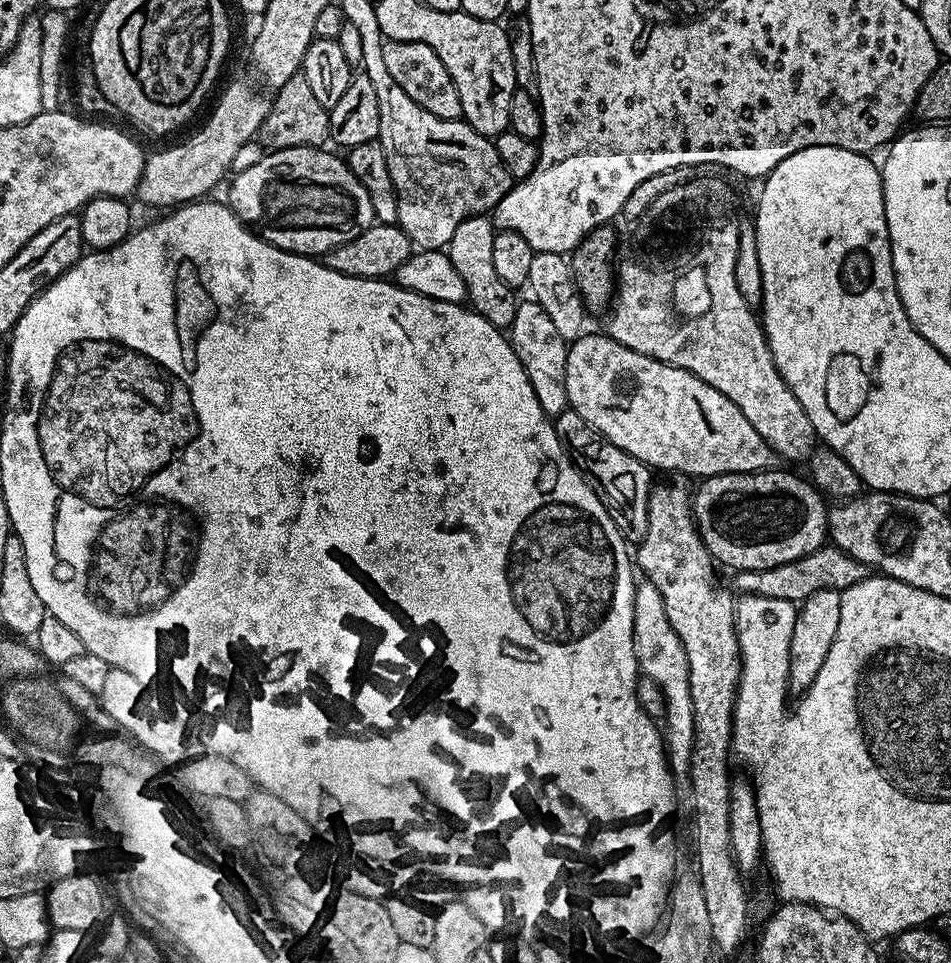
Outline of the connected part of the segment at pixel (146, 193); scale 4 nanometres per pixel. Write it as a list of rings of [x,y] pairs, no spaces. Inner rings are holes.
[[[234,82],[227,86],[221,94],[210,118],[204,126],[184,142],[166,148],[154,154],[149,153],[144,162],[143,174],[137,188],[137,197],[148,206],[160,206],[168,210],[173,207],[183,206],[187,203],[209,195],[209,192],[232,168],[232,162],[238,154],[238,149],[247,141],[253,139],[260,131],[261,124],[269,113],[271,101],[258,92],[250,90],[246,82]]]

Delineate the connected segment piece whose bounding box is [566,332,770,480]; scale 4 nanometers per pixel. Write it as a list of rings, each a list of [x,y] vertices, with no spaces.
[[[586,332],[580,335],[577,340],[569,343],[566,360],[566,390],[571,411],[581,414],[582,418],[590,423],[592,429],[598,430],[608,441],[614,443],[614,446],[618,446],[619,449],[625,450],[632,457],[638,458],[651,469],[663,468],[662,472],[666,474],[685,475],[689,478],[701,480],[721,476],[724,473],[764,471],[764,464],[770,462],[769,444],[762,438],[762,434],[752,427],[752,423],[747,420],[742,410],[730,398],[726,398],[721,391],[715,390],[709,383],[702,381],[694,374],[690,374],[689,371],[682,370],[681,367],[670,366],[660,359],[639,354],[638,351],[630,350],[629,347],[622,346],[618,341],[610,339],[607,333],[589,334],[589,332]]]

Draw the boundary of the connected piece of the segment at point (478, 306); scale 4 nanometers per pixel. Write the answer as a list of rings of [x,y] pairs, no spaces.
[[[487,215],[471,216],[458,222],[458,230],[454,230],[454,238],[446,246],[450,262],[454,262],[454,270],[458,270],[458,278],[466,286],[467,303],[471,311],[476,312],[490,326],[507,330],[512,327],[514,314],[518,314],[518,292],[498,278],[493,265],[493,245],[498,229]]]

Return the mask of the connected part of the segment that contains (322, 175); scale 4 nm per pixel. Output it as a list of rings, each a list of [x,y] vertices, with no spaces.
[[[318,148],[269,151],[248,170],[235,173],[226,203],[267,244],[300,256],[323,257],[371,228],[376,215],[366,186],[354,178],[347,159]]]

